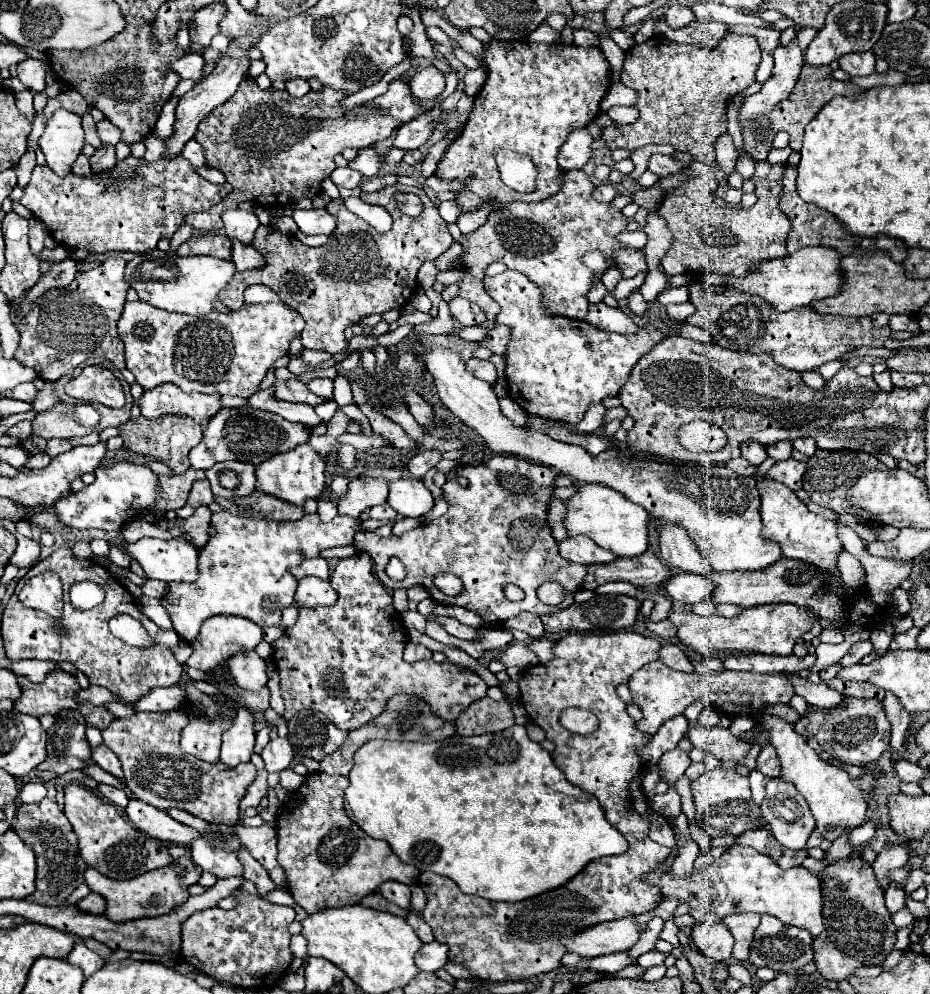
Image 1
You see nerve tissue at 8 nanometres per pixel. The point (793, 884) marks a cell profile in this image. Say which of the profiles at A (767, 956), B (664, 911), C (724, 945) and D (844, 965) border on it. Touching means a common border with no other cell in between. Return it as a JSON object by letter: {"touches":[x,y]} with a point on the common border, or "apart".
{"A":{"touches":[788,925]},"B":{"touches":[672,898]},"C":{"touches":[709,923]},"D":{"touches":[822,905]}}

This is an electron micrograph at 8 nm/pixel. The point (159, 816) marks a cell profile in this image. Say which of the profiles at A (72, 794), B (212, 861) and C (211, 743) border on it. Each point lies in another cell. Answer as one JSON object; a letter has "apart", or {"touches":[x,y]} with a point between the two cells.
{"A":{"touches":[145,833]},"B":{"touches":[194,839]},"C":"apart"}

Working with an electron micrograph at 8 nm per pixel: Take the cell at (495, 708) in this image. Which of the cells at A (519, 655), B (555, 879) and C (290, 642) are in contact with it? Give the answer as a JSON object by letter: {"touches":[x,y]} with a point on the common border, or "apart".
{"A":"apart","B":{"touches":[483,733]},"C":{"touches":[468,706]}}

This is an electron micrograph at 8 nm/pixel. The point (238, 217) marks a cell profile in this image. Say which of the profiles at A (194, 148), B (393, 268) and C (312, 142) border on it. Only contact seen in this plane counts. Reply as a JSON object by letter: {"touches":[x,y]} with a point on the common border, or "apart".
{"A":"apart","B":{"touches":[254,233]},"C":{"touches":[222,214]}}

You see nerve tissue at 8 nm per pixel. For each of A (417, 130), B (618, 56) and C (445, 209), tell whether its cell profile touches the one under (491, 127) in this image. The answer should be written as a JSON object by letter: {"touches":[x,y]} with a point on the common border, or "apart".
{"A":"apart","B":{"touches":[607,62]},"C":{"touches":[458,206]}}

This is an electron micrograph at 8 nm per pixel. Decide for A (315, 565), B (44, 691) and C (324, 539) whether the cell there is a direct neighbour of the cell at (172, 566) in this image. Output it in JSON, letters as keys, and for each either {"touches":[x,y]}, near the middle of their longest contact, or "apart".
{"A":"apart","B":"apart","C":{"touches":[198,571]}}

